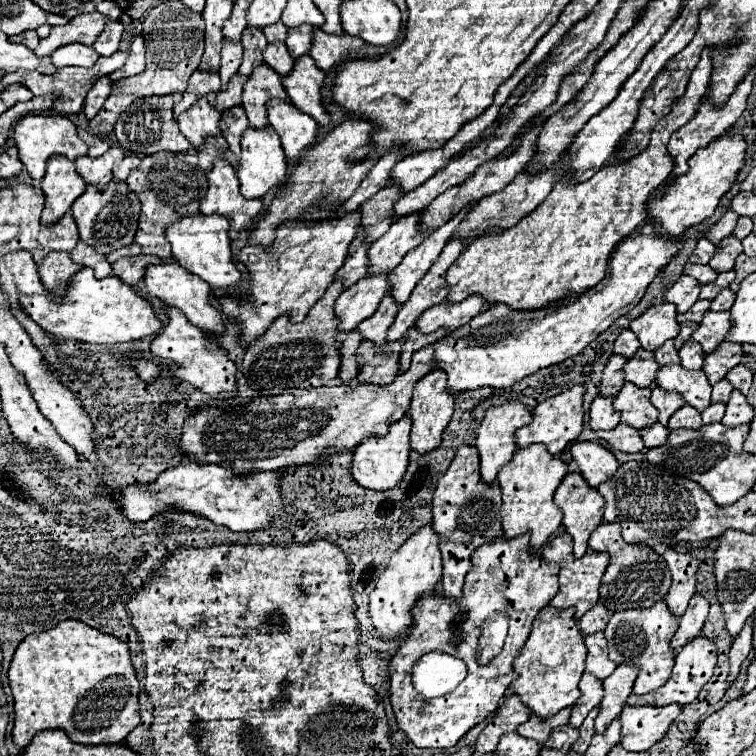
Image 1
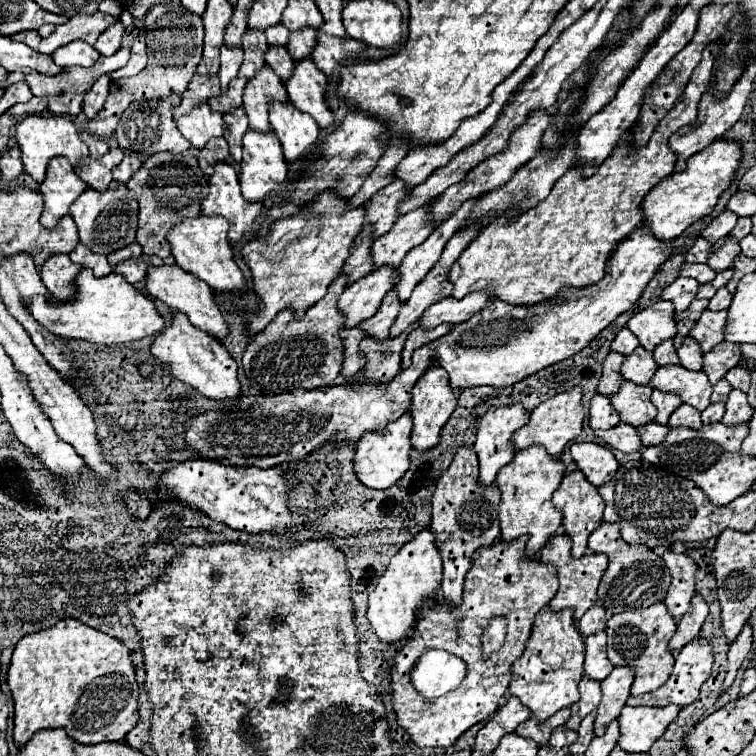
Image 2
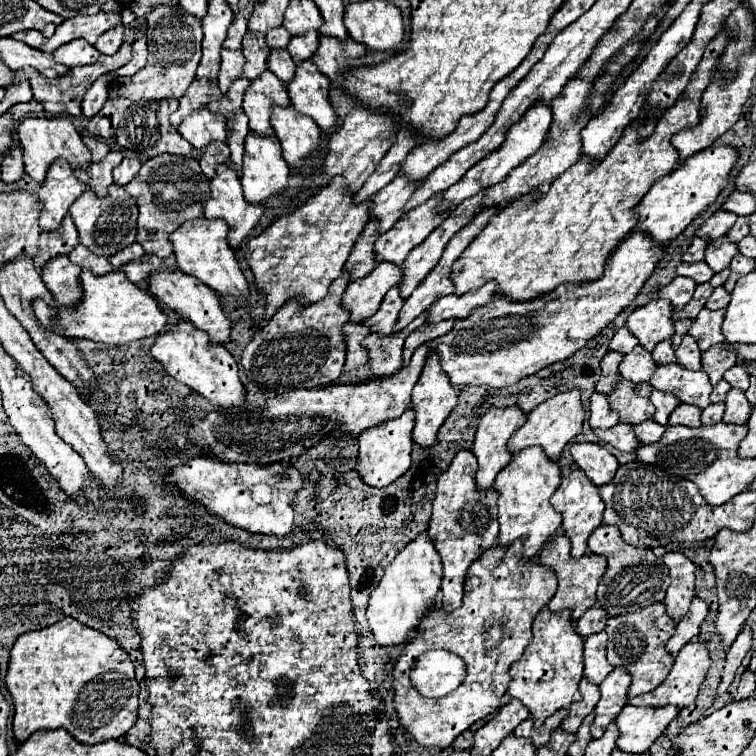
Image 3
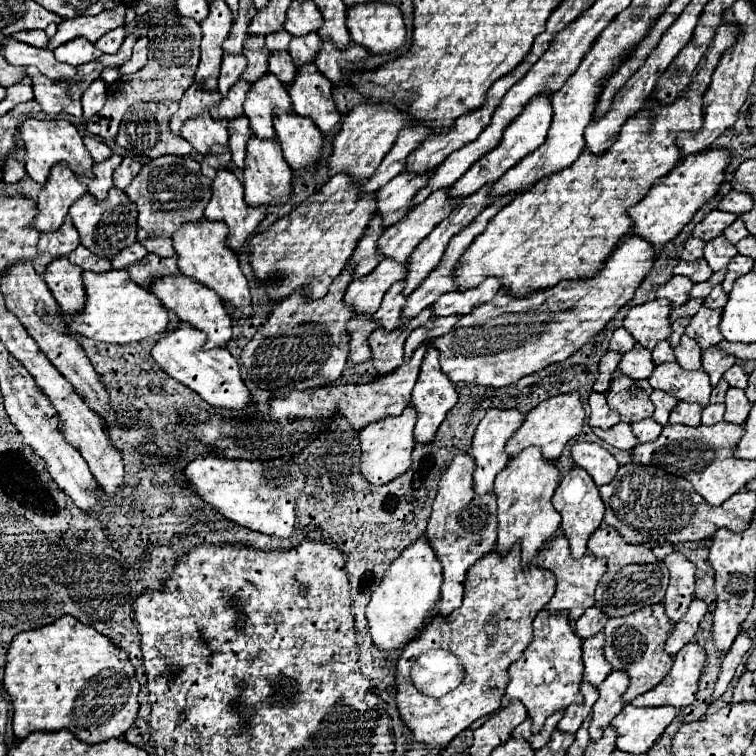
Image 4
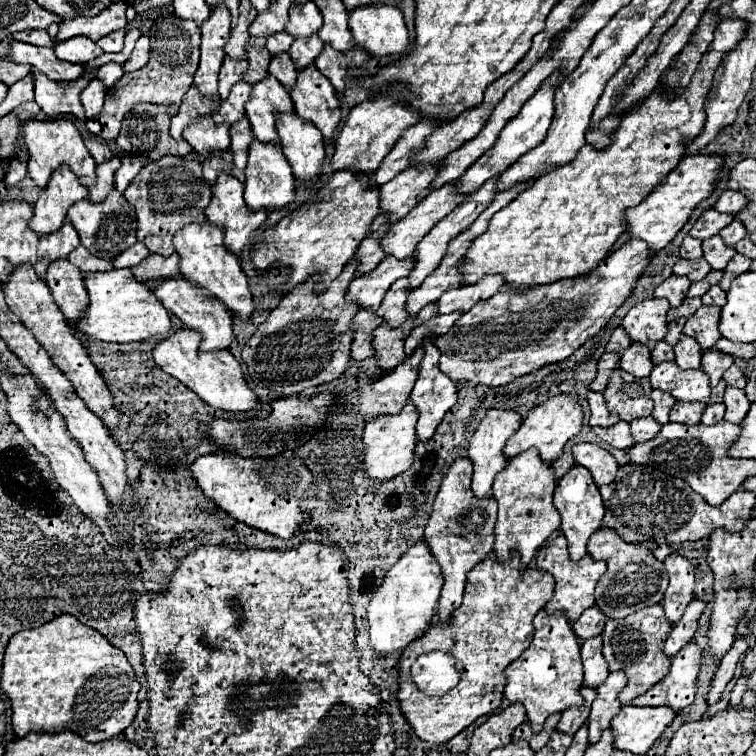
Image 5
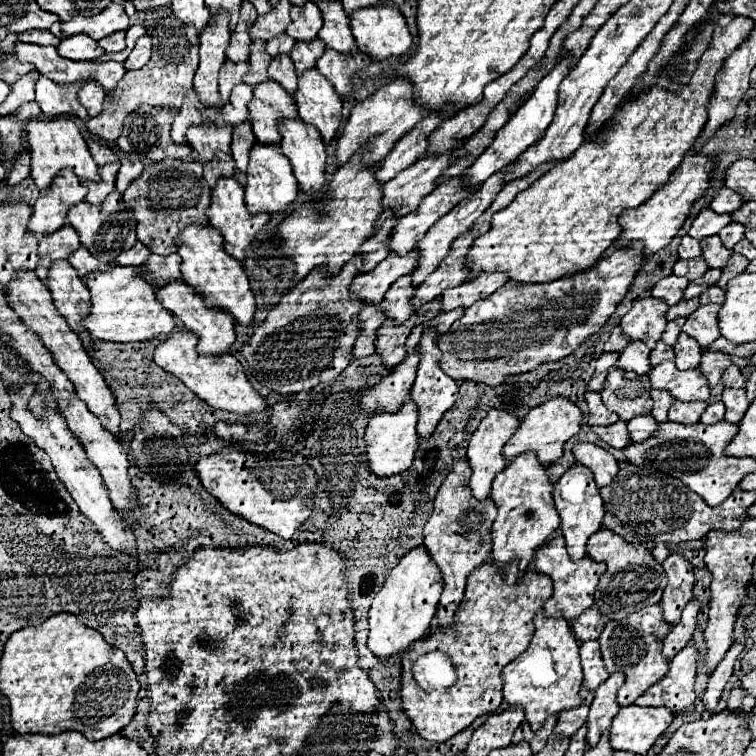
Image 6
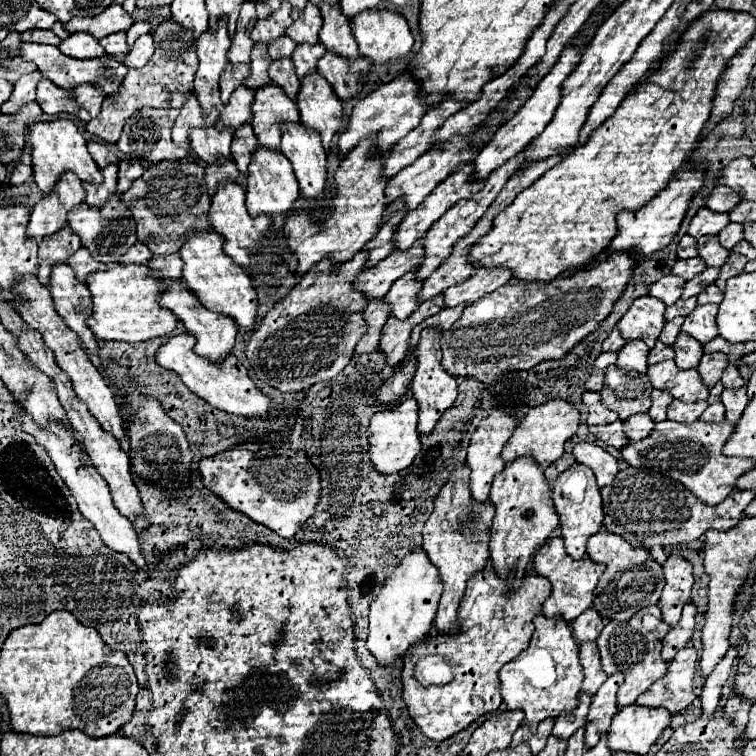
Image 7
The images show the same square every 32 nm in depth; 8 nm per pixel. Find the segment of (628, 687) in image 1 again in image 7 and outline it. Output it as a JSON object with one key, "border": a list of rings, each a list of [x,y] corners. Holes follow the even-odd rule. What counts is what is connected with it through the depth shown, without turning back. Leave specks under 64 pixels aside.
{"border":[[[612,674],[600,686],[600,690],[592,696],[592,704],[590,704],[590,712],[588,712],[588,722],[586,722],[586,732],[584,732],[584,742],[586,742],[588,748],[596,746],[600,736],[604,732],[608,732],[610,720],[618,712],[618,708],[616,708],[616,692],[618,692],[622,682],[624,682],[624,676]]]}

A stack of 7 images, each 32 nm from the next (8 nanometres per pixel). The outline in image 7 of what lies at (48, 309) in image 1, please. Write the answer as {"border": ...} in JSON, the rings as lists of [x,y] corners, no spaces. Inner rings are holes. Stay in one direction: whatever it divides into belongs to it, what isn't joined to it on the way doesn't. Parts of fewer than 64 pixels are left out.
{"border":[[[116,264],[104,272],[92,272],[86,284],[92,294],[94,314],[88,318],[88,326],[100,340],[122,340],[122,342],[144,342],[158,336],[168,336],[178,318],[158,304],[162,296],[162,280],[154,276],[154,270],[142,264]]]}

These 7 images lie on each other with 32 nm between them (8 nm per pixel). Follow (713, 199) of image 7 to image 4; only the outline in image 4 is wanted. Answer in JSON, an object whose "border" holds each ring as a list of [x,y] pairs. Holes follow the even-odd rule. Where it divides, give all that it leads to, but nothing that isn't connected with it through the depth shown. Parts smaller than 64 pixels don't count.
{"border":[[[730,190],[730,192],[720,200],[718,210],[732,212],[732,214],[742,214],[742,212],[748,212],[748,210],[752,208],[752,204],[754,204],[754,200],[752,200],[748,194]]]}

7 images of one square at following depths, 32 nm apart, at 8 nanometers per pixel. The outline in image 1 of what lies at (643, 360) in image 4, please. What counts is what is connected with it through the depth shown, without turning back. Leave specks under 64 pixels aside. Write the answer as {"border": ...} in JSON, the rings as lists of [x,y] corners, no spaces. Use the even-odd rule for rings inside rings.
{"border":[[[638,348],[636,356],[632,356],[632,360],[626,360],[624,376],[626,376],[628,382],[634,382],[636,386],[646,388],[646,386],[652,386],[658,368],[660,366],[654,360],[654,352]]]}

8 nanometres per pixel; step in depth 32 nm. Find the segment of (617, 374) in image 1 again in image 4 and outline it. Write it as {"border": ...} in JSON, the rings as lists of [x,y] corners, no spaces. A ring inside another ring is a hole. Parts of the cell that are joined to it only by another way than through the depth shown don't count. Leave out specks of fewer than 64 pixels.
{"border":[[[606,352],[602,356],[602,360],[598,364],[598,380],[592,386],[594,392],[606,392],[608,390],[610,380],[612,380],[612,374],[616,372],[620,358],[622,358],[622,354],[618,354],[618,352]]]}

